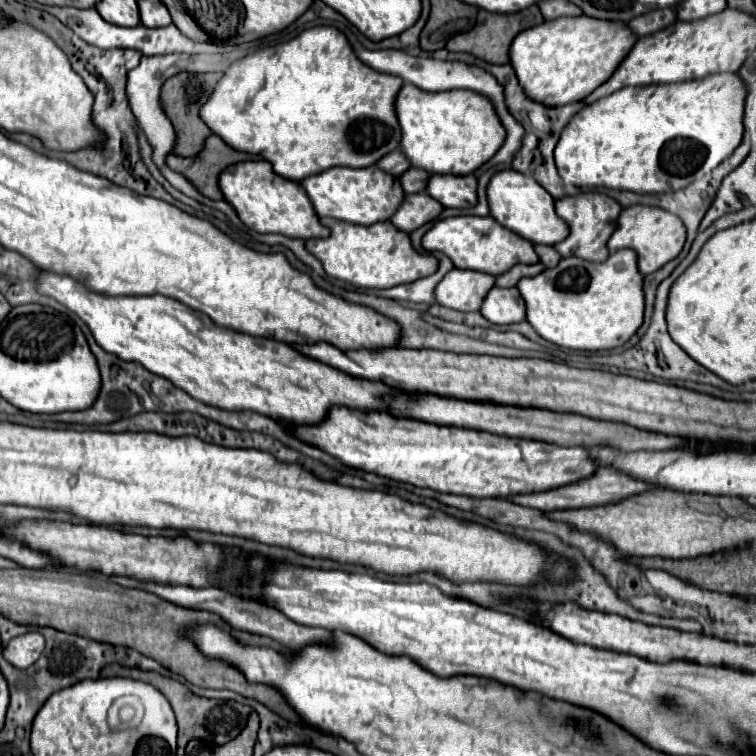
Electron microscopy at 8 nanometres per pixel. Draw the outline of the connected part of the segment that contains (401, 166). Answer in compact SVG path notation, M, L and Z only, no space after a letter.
M394 150L394 152L390 152L388 156L380 158L380 160L376 162L376 166L378 166L380 170L384 170L384 172L396 176L396 178L398 178L402 172L406 172L406 170L410 168L406 156L404 156L400 150Z

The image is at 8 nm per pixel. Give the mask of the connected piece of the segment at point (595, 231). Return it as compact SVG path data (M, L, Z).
M582 192L578 196L566 196L564 200L556 200L556 214L568 224L570 234L566 240L558 242L554 248L560 252L562 258L580 256L592 262L604 262L608 258L606 242L616 228L616 218L620 214L620 204L604 194L598 192Z

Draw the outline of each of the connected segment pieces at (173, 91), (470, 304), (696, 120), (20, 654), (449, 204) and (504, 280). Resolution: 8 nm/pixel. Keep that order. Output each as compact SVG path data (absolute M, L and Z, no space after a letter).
M176 74L172 78L168 78L162 86L160 92L160 100L162 100L162 110L166 112L166 116L170 118L174 130L176 130L176 144L174 144L174 154L178 156L196 156L202 150L204 138L210 136L212 132L202 124L202 120L198 118L198 108L200 104L210 96L214 84L218 82L222 74Z
M450 270L448 276L440 280L436 286L436 304L458 310L458 312L474 312L480 310L484 296L494 286L494 276L476 272L476 270Z
M730 72L684 84L636 86L618 90L590 106L584 106L564 128L554 150L560 178L576 188L608 188L636 194L664 194L668 190L674 192L686 188L706 172L714 170L742 142L744 98L746 88L740 76Z
M28 632L10 640L4 648L4 658L16 668L30 668L44 650L44 636L40 632Z
M430 176L426 194L446 208L470 208L476 204L476 178L468 176Z
M516 264L512 266L506 274L500 274L496 278L496 286L504 286L504 288L510 288L514 286L522 276L536 276L544 270L544 264L534 264L534 266L526 266L526 264Z

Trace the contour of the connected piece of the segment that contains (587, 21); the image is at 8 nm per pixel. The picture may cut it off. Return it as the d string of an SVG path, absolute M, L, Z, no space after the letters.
M584 14L576 18L556 18L528 28L514 38L510 46L510 66L530 100L562 106L584 100L592 90L606 82L634 42L636 36L620 22L596 20Z

